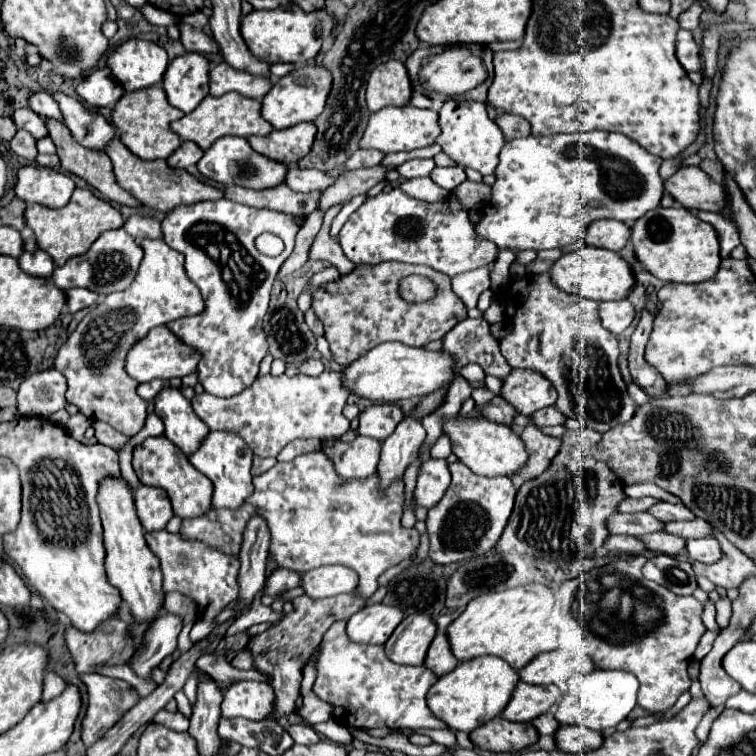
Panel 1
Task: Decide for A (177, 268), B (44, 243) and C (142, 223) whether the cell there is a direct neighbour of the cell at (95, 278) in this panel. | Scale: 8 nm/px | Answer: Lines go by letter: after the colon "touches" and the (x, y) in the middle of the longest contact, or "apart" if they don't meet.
A: touches (135, 274)
B: touches (90, 245)
C: touches (129, 234)

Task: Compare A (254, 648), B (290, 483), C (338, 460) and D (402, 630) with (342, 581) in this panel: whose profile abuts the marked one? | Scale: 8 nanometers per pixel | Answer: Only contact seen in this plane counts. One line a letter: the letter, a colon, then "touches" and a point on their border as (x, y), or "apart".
A: touches (331, 596)
B: touches (339, 565)
C: apart
D: apart

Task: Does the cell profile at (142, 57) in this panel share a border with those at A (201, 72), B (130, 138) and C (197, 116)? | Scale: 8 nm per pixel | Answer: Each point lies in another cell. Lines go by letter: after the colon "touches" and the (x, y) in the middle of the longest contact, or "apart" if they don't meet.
A: touches (165, 71)
B: touches (143, 88)
C: apart

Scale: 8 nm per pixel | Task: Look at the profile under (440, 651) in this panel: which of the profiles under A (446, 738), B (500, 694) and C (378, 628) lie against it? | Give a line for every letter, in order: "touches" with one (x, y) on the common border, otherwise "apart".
A: apart
B: touches (449, 671)
C: apart

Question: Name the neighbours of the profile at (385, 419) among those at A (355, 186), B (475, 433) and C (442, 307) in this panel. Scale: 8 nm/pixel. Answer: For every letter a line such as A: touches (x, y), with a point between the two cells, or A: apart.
A: apart
B: apart
C: apart

